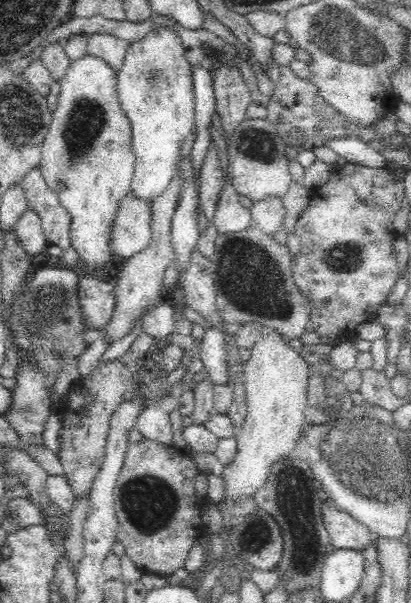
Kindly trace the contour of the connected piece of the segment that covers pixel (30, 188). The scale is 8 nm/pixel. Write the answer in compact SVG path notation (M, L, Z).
M37 167L28 171L20 186L25 193L27 209L33 209L40 218L46 243L62 250L71 247L70 214L57 195L48 189L41 171Z

